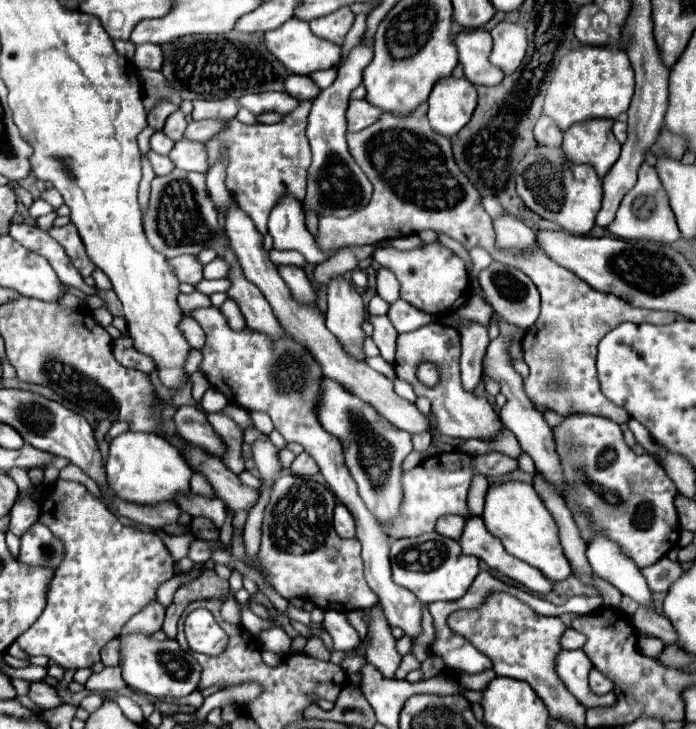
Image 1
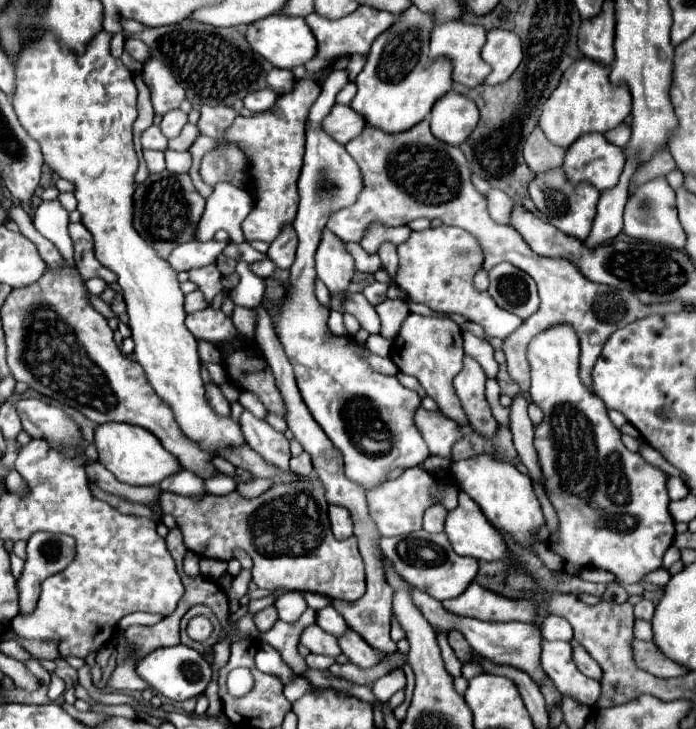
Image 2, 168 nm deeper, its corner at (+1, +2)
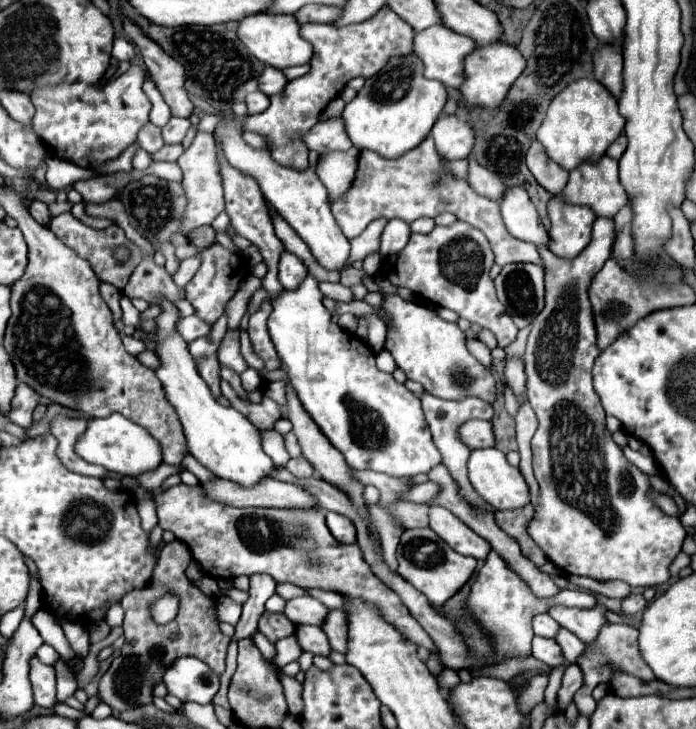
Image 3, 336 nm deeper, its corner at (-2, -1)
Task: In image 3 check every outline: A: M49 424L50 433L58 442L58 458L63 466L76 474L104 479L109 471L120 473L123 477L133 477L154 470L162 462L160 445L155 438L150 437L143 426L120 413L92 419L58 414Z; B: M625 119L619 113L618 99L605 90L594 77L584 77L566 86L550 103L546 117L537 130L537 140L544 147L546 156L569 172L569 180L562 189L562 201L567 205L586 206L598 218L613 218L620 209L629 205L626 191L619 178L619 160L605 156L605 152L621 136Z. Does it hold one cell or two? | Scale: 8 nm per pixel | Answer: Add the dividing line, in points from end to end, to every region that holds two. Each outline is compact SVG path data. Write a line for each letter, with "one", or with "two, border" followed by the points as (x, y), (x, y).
A: two, border (89, 419), (73, 448), (79, 456), (101, 465), (106, 471)
B: two, border (604, 155), (594, 162), (584, 161), (574, 167), (569, 173)

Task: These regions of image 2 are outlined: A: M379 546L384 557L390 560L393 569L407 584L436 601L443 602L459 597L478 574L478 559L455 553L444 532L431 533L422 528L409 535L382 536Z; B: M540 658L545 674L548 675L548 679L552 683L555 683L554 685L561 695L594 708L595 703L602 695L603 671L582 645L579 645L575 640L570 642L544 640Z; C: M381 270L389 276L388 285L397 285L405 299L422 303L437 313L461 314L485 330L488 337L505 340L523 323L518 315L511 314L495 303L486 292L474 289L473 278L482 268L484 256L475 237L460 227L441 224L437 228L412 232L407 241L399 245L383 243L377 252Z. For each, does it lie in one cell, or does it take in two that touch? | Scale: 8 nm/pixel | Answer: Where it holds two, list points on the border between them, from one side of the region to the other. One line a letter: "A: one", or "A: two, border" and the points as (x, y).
A: one
B: two, border (570, 642), (572, 658), (576, 666), (587, 677), (594, 678), (600, 682)
C: two, border (396, 246), (397, 268), (395, 282), (397, 284)

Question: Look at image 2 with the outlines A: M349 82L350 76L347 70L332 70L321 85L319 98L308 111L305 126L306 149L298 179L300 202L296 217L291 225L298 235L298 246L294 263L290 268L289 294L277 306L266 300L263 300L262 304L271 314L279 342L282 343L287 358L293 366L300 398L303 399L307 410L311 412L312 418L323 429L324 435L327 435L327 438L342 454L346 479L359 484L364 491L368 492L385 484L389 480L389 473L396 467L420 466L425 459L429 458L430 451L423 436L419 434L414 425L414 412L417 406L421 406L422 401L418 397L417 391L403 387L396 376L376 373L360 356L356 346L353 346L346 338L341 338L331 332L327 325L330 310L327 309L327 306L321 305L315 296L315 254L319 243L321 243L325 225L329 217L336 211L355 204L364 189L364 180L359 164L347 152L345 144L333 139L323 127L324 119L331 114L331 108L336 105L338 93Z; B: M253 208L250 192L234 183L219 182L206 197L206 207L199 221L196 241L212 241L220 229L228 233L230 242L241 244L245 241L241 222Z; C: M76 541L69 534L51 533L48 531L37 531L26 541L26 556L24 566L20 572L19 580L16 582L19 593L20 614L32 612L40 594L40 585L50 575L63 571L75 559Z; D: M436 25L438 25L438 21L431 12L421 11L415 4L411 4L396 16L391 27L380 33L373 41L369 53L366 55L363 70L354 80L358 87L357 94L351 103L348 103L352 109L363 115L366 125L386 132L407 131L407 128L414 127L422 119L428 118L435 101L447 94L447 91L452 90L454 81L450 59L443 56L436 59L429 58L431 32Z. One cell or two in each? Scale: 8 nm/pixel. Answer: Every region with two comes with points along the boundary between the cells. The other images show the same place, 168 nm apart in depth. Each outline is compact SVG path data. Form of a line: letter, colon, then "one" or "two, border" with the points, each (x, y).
A: one
B: one
C: one
D: one

